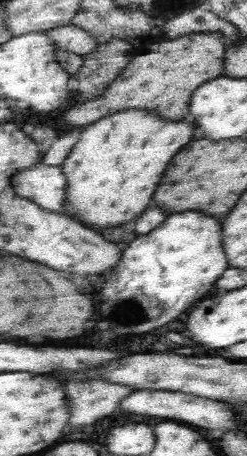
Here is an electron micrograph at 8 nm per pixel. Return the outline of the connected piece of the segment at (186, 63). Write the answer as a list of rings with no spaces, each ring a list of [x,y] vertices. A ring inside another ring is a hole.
[[[219,31],[215,33],[191,33],[173,41],[161,41],[159,51],[143,53],[131,59],[125,71],[109,84],[109,89],[83,105],[75,105],[65,113],[69,125],[87,127],[101,117],[107,117],[125,109],[149,109],[161,113],[163,119],[177,121],[189,113],[189,97],[197,87],[223,74],[226,40]]]

